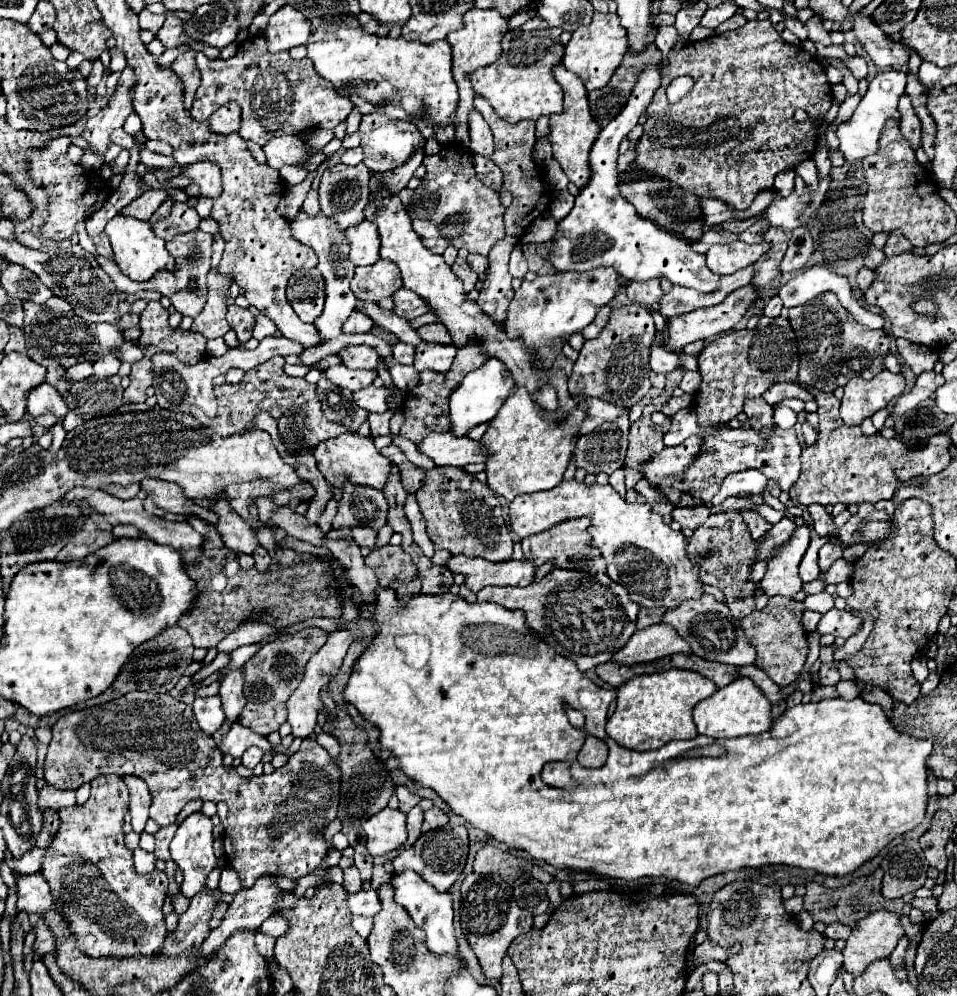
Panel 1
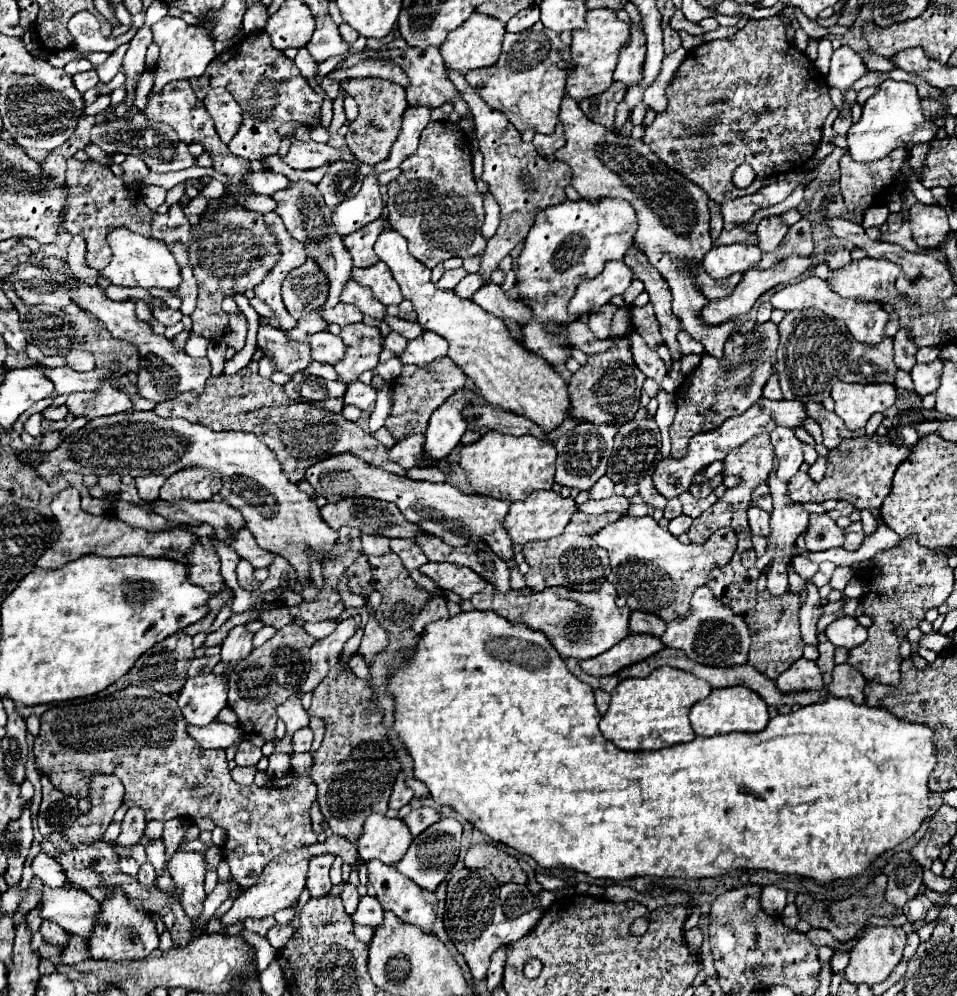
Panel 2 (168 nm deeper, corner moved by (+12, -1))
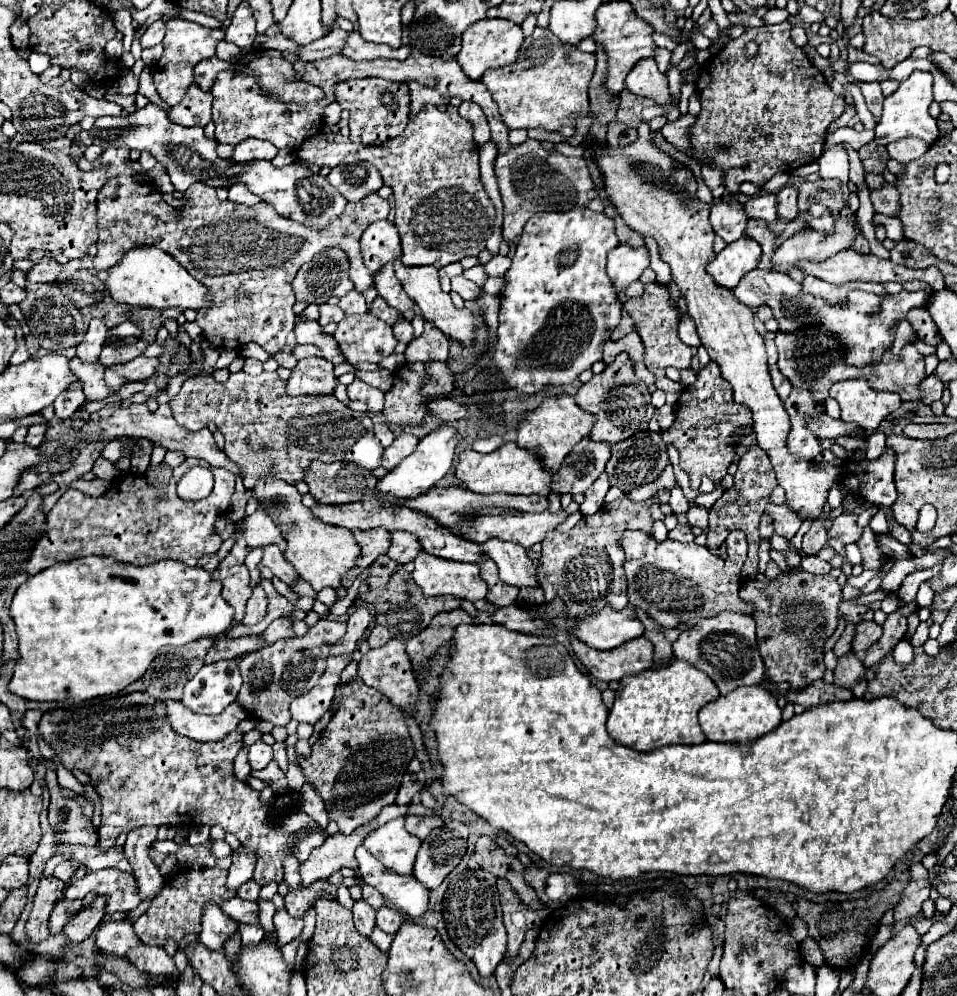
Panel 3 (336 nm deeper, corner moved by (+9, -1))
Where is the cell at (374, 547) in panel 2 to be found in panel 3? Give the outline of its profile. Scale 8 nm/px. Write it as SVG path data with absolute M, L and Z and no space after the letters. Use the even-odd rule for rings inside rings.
M393 532L391 534L391 548L387 550L387 556L397 560L399 564L407 564L419 554L421 546L413 534L407 532Z

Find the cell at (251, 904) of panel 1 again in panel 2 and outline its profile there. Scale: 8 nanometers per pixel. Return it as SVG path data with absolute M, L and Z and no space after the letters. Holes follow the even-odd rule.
M332 834L324 844L312 844L312 846L304 846L300 850L294 850L294 852L288 852L284 856L278 856L276 860L272 860L272 864L268 864L268 868L264 868L260 880L244 890L242 896L238 896L232 904L232 908L222 916L222 924L224 926L230 926L234 922L242 922L244 918L264 918L264 916L274 916L278 910L284 910L288 906L292 906L300 892L304 890L306 886L306 878L308 878L308 862L312 856L318 856L318 854L330 854L334 850L340 850L340 856L344 858L346 864L354 866L360 862L358 858L358 852L356 852L356 844L348 842L344 836L338 836L338 834Z

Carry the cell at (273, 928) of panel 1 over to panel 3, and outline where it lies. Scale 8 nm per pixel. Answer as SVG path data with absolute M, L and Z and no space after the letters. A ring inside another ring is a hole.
M279 910L273 918L275 922L275 930L277 930L277 940L279 940L279 946L299 938L301 930L303 930L303 920L301 918L293 918L287 914L287 910Z

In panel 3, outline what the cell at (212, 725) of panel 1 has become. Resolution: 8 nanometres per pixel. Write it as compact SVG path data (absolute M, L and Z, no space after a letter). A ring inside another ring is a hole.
M237 660L207 664L185 684L181 702L191 708L191 712L217 716L235 702L241 682Z

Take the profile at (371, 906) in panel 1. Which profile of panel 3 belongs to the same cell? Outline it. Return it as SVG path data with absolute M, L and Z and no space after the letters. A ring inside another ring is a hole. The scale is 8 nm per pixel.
M381 906L375 912L377 912L377 928L381 928L387 934L395 934L399 930L399 926L403 924L403 918L395 908Z

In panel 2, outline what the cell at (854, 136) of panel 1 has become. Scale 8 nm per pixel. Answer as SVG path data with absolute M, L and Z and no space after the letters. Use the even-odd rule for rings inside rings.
M888 78L880 84L880 90L862 106L860 122L852 124L848 134L848 152L856 162L872 162L888 156L900 146L912 148L916 144L928 142L936 134L938 128L932 122L928 124L922 114L916 86L912 82L896 82Z

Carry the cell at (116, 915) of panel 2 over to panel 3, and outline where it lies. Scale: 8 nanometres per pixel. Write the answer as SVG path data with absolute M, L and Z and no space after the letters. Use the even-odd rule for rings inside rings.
M141 942L139 946L133 948L131 954L127 954L127 960L131 960L141 972L179 976L179 970L175 968L171 956L161 946L149 946Z

